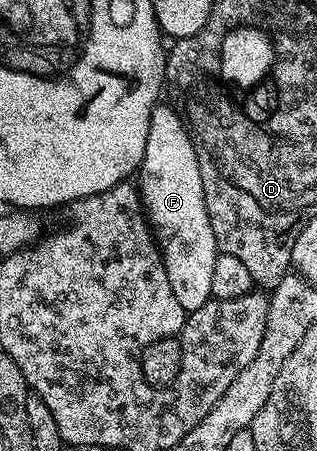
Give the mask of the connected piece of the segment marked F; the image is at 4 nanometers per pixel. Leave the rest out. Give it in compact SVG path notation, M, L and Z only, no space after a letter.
M157 104L149 120L149 140L145 144L143 163L137 171L137 189L143 199L145 217L150 228L157 235L157 243L162 251L165 272L168 273L170 287L177 296L178 303L187 312L201 308L201 304L211 301L213 288L213 264L219 249L209 222L209 212L205 206L205 188L201 184L201 164L197 164L197 152L193 148L191 133L183 122L183 117L170 104Z

